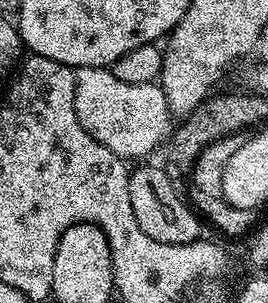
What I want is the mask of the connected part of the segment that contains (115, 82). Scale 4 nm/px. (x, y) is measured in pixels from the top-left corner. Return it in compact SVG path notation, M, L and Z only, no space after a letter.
M77 68L76 73L76 113L82 126L102 146L106 146L115 156L129 158L128 156L148 156L160 143L169 139L173 131L173 109L159 83L155 84L127 84L122 78L114 78L108 68Z

